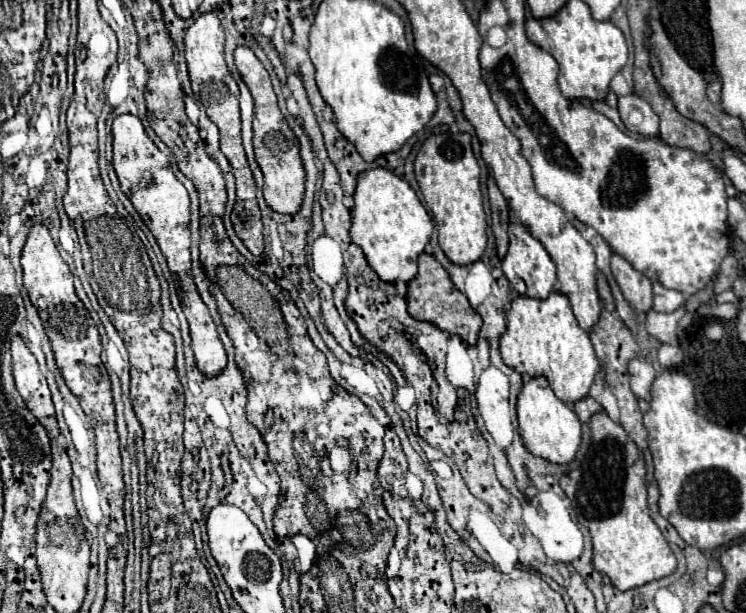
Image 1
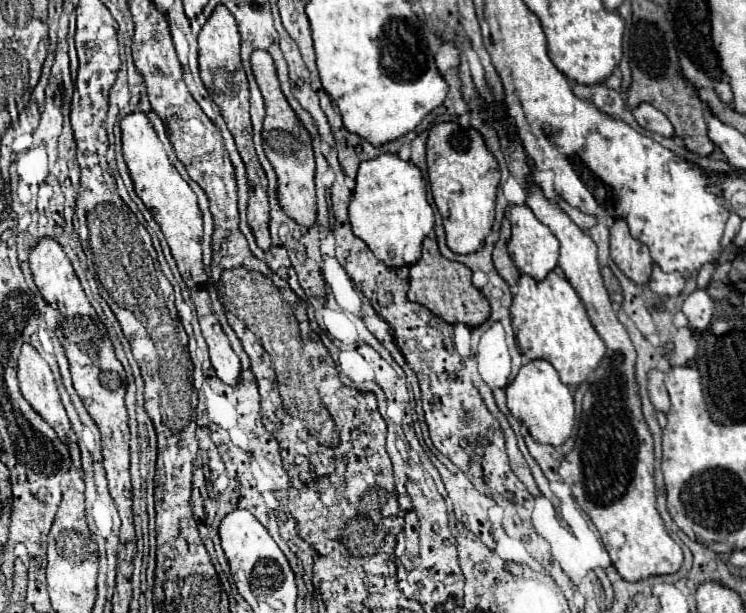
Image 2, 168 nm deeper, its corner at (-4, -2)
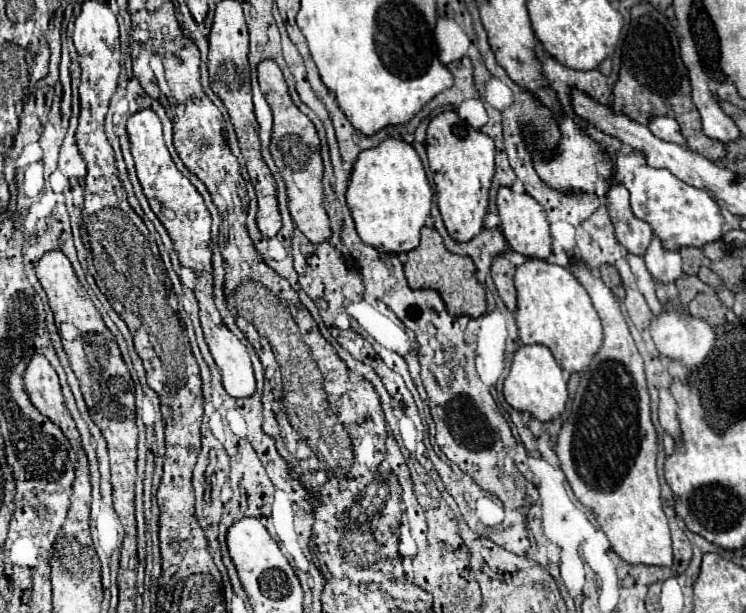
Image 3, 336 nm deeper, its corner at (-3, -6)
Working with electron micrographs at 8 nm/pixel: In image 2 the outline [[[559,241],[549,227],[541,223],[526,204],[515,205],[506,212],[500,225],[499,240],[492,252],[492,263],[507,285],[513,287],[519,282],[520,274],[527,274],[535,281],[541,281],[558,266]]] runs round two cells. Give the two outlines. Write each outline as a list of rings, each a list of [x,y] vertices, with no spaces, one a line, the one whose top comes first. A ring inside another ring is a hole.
[[[526,204],[511,207],[509,212],[506,212],[506,219],[509,220],[512,233],[507,245],[511,260],[520,274],[527,274],[535,281],[541,281],[558,266],[559,241],[551,233],[549,227],[535,217],[533,211]]]
[[[504,218],[500,225],[499,240],[493,248],[492,263],[500,277],[506,281],[507,285],[513,287],[519,282],[520,272],[511,260],[507,250],[511,235],[509,220]]]

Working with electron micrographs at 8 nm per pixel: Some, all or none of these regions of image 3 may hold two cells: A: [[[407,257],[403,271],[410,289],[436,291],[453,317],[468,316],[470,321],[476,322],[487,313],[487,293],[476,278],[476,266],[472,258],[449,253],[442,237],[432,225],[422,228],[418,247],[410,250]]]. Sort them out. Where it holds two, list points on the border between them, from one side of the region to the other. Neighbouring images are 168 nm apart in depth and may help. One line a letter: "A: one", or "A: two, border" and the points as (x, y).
A: one

